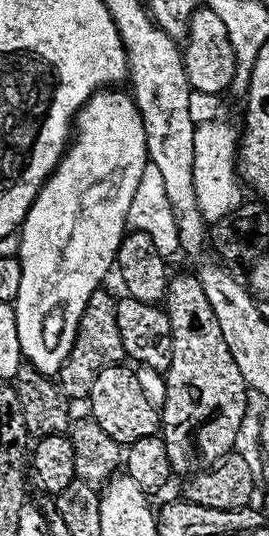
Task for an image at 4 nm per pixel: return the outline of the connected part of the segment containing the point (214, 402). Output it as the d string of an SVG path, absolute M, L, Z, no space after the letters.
M195 274L171 275L165 292L164 309L170 318L171 328L171 366L164 373L166 380L166 398L161 409L160 435L166 442L166 454L175 475L182 478L204 472L220 463L229 455L242 428L250 389L245 382L234 356L226 345L226 338L219 329L218 318L207 301L199 277Z

